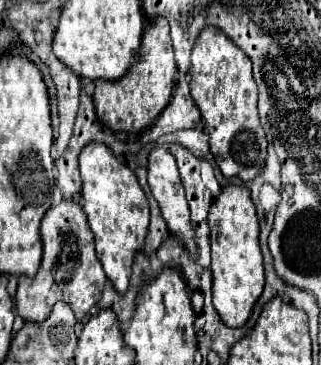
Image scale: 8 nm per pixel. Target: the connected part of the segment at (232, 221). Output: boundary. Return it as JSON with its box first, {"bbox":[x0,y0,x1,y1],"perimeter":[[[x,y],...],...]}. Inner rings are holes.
{"bbox":[209,184,265,328],"perimeter":[[[229,184],[221,190],[221,196],[215,198],[209,212],[209,228],[211,228],[211,256],[213,256],[213,306],[227,326],[241,328],[249,320],[253,306],[265,286],[263,256],[259,250],[259,222],[255,206],[251,202],[251,194],[245,186]]]}

